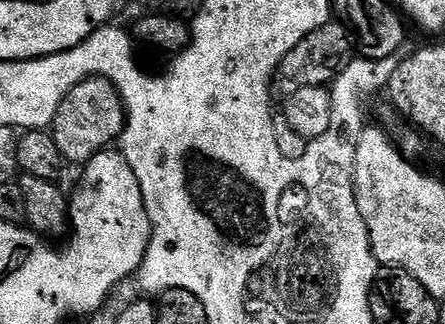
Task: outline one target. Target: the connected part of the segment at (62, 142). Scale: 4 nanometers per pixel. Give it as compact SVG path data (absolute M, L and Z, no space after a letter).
M86 78L61 95L54 114L54 143L69 162L85 164L119 141L124 125L124 98L109 78Z

